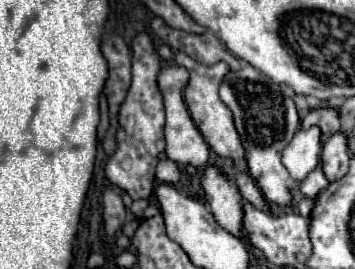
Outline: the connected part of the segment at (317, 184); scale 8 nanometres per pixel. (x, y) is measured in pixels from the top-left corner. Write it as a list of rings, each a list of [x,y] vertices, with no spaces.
[[[317,168],[317,170],[313,170],[313,172],[301,182],[301,192],[303,192],[305,196],[309,196],[309,198],[315,198],[321,190],[325,190],[325,186],[329,186],[329,180],[325,178],[323,170]]]

